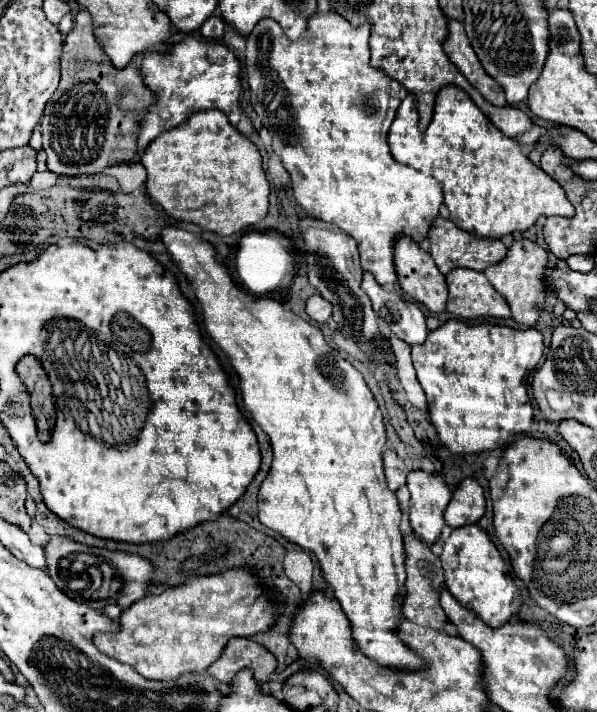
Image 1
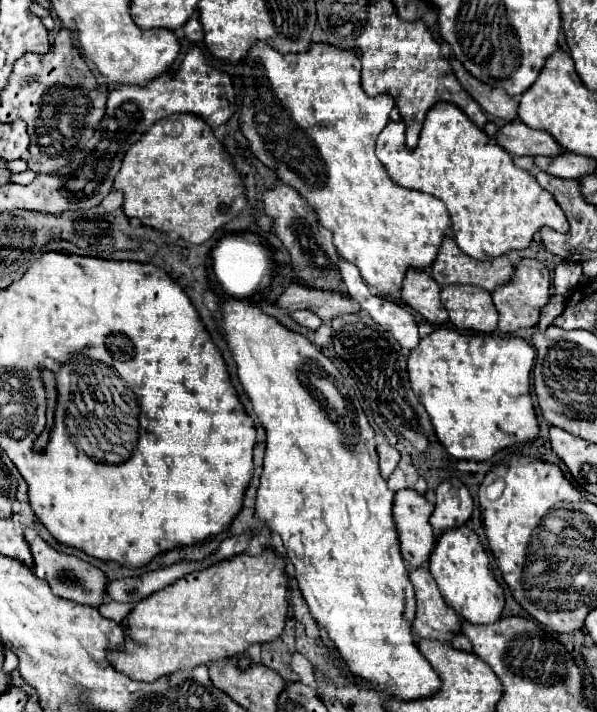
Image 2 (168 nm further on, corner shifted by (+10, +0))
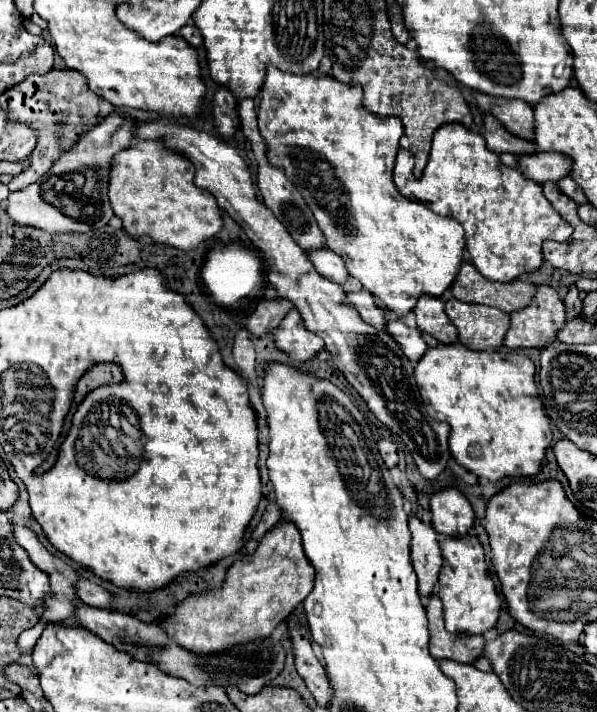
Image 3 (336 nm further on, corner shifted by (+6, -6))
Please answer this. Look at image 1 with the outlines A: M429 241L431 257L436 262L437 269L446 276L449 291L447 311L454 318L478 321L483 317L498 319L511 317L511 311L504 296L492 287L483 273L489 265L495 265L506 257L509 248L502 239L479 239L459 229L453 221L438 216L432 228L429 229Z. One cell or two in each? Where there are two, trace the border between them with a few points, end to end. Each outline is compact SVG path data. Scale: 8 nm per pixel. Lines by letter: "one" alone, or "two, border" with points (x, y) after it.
A: two, border (482, 272), (459, 267), (450, 270), (444, 275)

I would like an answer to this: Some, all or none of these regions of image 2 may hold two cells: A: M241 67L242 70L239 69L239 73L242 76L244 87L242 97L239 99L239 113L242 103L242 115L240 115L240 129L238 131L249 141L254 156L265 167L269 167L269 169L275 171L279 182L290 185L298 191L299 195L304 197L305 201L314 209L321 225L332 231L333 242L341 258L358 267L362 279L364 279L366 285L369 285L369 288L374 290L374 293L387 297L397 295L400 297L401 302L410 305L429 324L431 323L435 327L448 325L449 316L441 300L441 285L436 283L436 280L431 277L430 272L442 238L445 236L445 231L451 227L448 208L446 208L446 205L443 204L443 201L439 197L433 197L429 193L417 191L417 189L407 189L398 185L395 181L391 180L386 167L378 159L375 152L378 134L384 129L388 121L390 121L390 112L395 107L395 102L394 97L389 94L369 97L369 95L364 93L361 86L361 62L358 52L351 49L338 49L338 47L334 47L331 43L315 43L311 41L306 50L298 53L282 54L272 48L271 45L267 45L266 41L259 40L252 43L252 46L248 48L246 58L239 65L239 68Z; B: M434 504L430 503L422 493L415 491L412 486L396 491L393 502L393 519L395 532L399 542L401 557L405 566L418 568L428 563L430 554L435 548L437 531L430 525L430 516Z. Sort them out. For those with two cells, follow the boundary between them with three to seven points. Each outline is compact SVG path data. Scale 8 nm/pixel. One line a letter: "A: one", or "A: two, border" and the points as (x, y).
A: two, border (429, 269), (410, 267), (404, 273), (398, 295)
B: one

